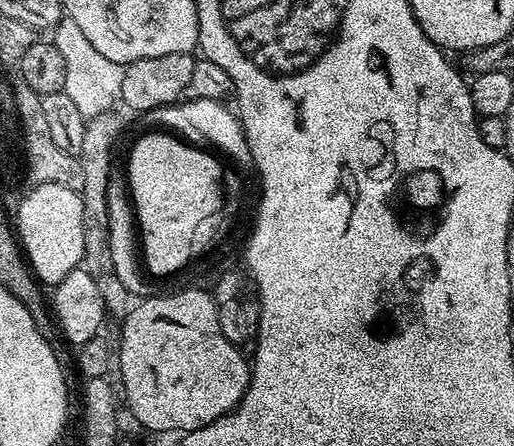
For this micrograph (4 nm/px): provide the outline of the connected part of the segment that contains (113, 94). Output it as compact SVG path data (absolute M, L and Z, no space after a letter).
M69 18L63 19L62 23L52 32L52 43L60 54L64 54L64 66L68 69L65 92L72 102L76 102L76 107L80 109L80 114L87 118L103 116L114 103L121 99L121 83L124 80L124 72L120 70L120 65L112 62L112 58L104 58L92 42L72 22Z

